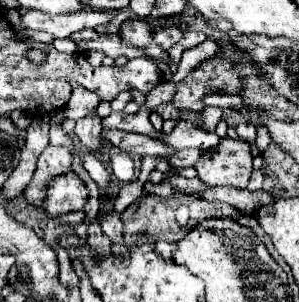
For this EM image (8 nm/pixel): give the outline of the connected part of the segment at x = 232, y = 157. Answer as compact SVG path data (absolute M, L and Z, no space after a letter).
M224 137L216 147L200 153L194 169L198 171L198 179L210 187L230 185L246 189L252 175L252 159L248 143Z

